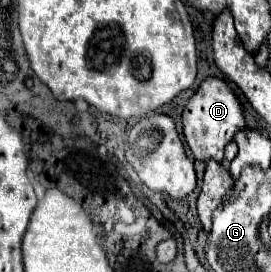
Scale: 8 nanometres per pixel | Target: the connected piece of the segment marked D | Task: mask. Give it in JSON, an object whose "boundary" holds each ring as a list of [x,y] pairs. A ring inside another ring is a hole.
{"boundary":[[[207,77],[199,85],[195,95],[187,101],[187,105],[183,109],[181,123],[183,123],[185,141],[187,141],[193,157],[199,161],[209,161],[209,159],[223,161],[225,145],[233,141],[233,135],[237,131],[245,129],[245,119],[241,113],[239,99],[233,95],[233,91],[227,87],[227,83],[217,77]]]}

